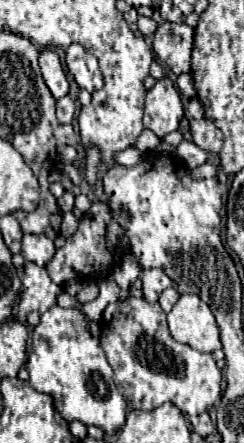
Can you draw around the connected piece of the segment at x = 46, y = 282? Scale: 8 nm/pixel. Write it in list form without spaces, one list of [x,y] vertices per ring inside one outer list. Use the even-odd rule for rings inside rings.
[[[26,262],[22,276],[22,290],[18,300],[18,318],[28,326],[38,326],[40,316],[56,304],[56,296],[62,292],[46,272],[46,268]]]

